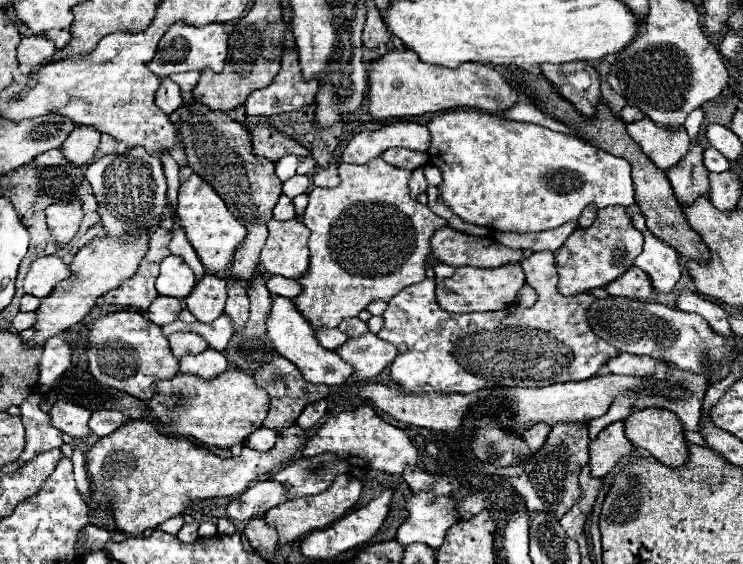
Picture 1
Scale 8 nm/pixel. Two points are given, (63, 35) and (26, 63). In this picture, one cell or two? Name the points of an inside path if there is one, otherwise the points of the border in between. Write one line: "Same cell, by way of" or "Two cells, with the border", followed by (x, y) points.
Two cells, with the border (39, 35), (43, 38), (48, 38), (49, 40), (52, 40), (54, 42), (54, 45), (56, 46), (56, 49)

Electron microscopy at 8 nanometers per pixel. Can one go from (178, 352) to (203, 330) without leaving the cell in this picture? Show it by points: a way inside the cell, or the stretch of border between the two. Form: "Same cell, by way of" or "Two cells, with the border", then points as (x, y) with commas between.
Two cells, with the border (167, 337), (170, 336), (172, 333), (180, 331), (192, 332), (198, 334), (201, 338), (203, 338), (203, 340), (207, 342), (208, 347)

